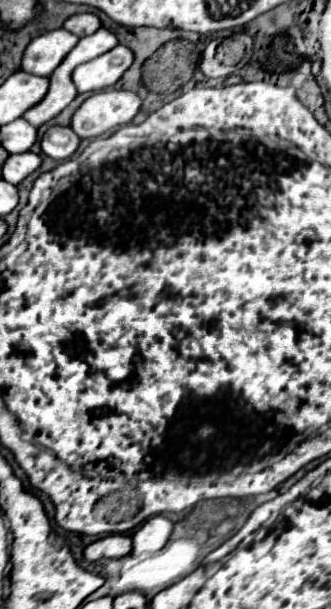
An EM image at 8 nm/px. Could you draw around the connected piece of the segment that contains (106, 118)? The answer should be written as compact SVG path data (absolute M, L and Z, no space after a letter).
M100 91L76 109L70 127L80 139L92 139L118 125L130 123L140 105L140 97L132 91Z

